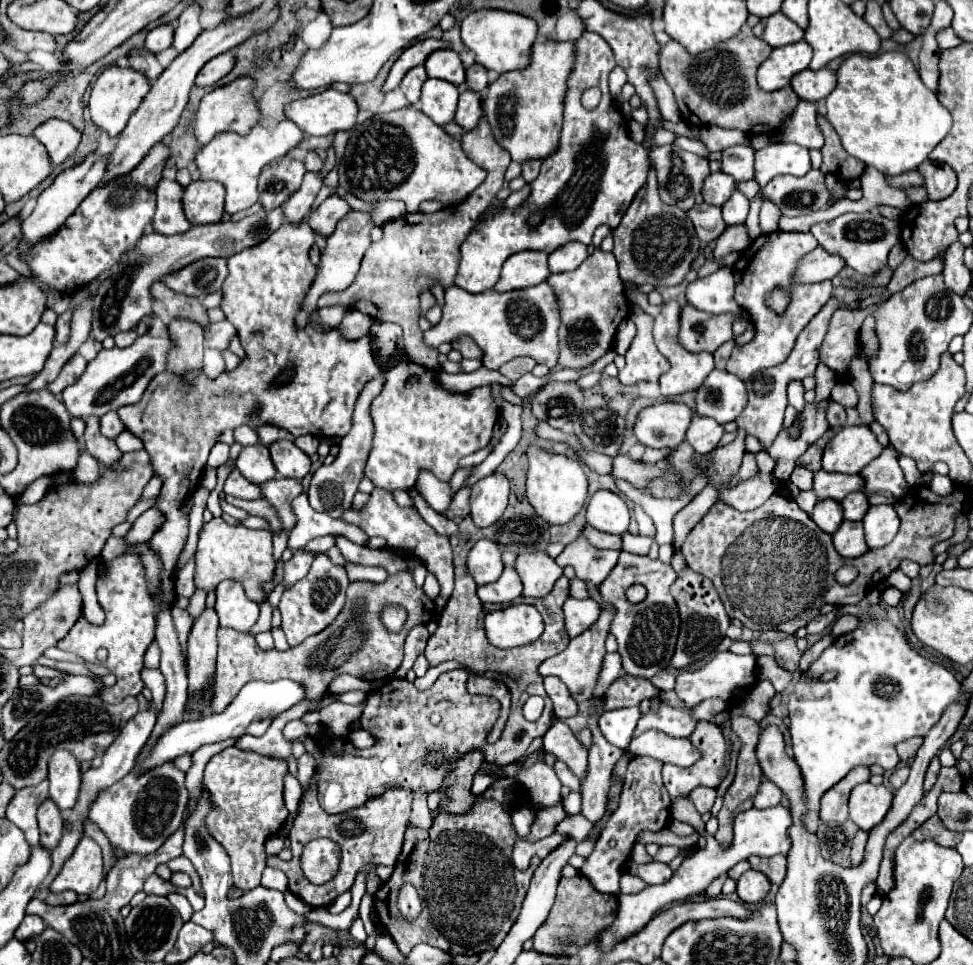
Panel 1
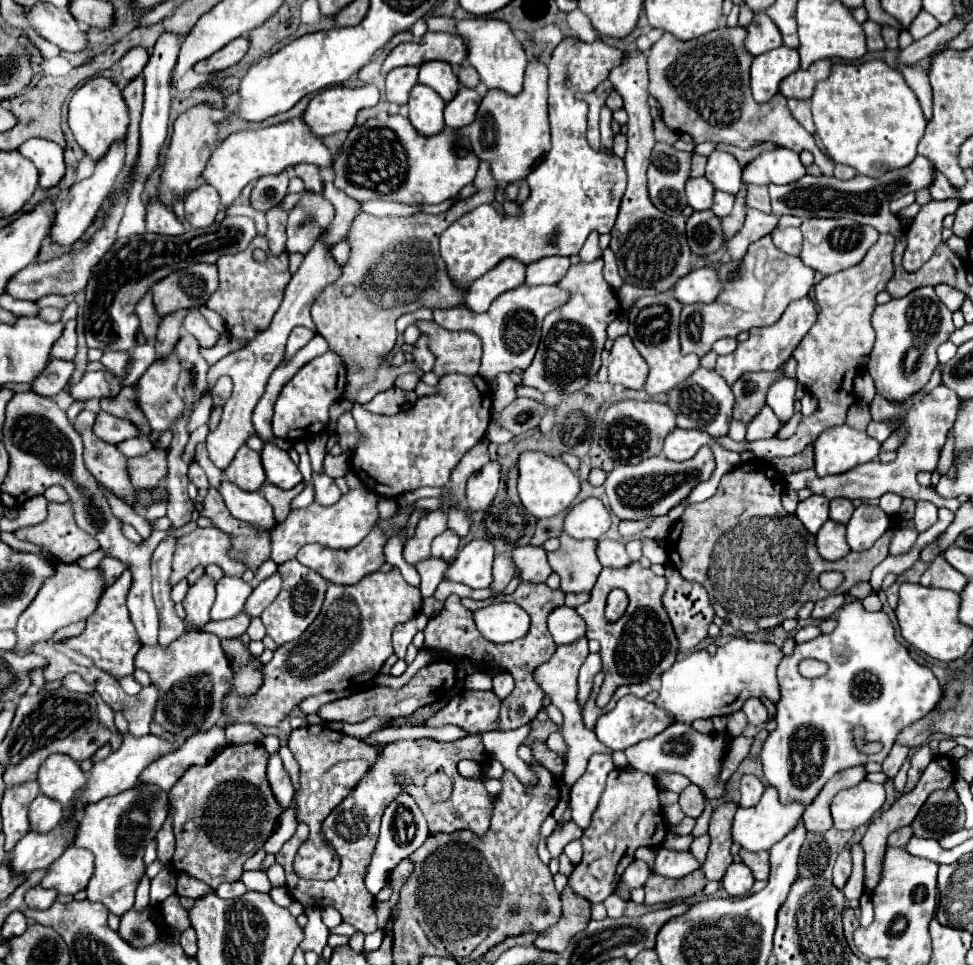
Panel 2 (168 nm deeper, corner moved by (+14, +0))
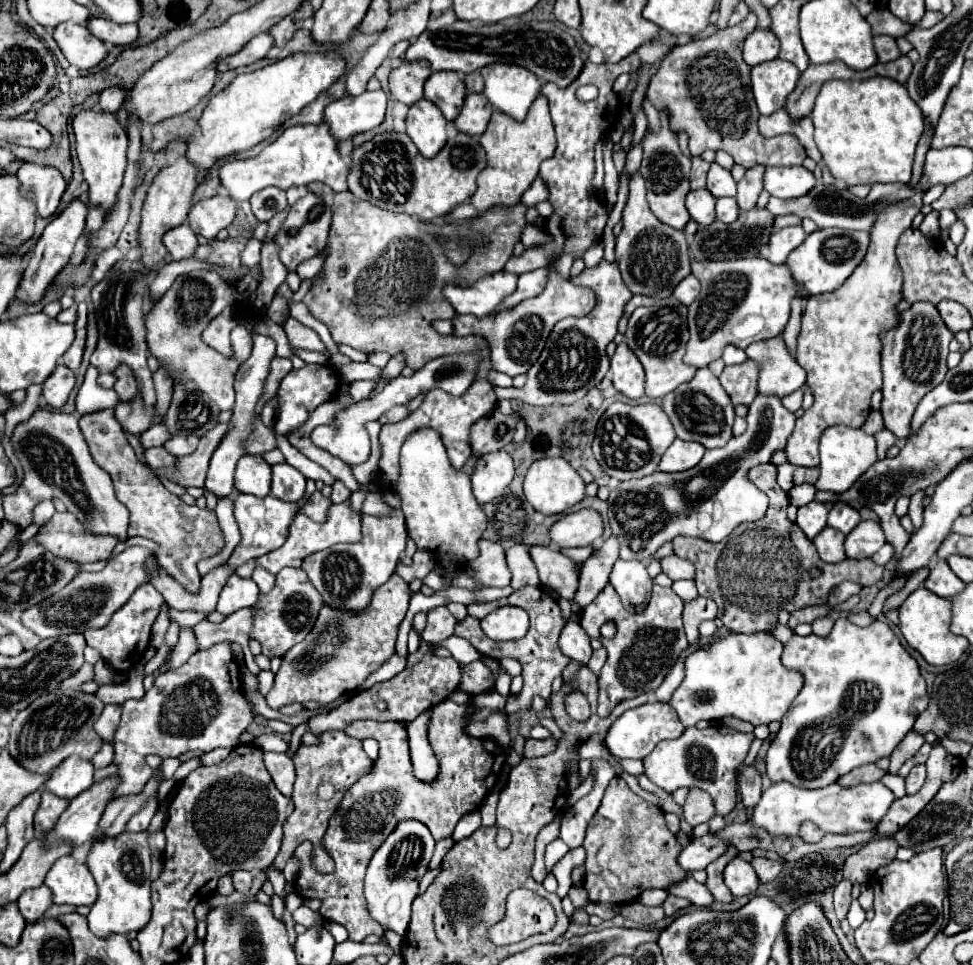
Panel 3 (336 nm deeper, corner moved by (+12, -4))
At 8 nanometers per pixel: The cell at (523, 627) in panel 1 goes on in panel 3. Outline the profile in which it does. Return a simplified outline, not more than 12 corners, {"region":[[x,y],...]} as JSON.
{"region":[[499,607],[481,619],[489,639],[509,641],[527,633],[521,607]]}

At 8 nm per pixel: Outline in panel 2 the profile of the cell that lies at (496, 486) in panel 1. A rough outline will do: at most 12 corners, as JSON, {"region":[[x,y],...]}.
{"region":[[489,461],[467,481],[467,507],[487,509],[499,489],[501,465]]}

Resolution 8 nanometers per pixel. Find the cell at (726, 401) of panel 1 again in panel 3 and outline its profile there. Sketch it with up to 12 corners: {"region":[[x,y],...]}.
{"region":[[707,367],[661,407],[677,437],[707,449],[733,437],[735,407]]}

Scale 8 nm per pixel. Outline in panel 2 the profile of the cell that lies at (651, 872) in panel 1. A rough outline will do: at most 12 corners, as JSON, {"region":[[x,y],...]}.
{"region":[[659,849],[655,873],[685,877],[699,869],[691,851]]}

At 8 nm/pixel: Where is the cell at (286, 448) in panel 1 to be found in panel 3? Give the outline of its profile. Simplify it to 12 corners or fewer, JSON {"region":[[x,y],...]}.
{"region":[[289,463],[273,469],[271,493],[283,501],[305,495],[305,477]]}

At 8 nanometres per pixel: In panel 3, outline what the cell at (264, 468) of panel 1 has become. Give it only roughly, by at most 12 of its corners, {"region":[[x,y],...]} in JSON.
{"region":[[263,457],[237,461],[235,489],[267,497],[271,467]]}

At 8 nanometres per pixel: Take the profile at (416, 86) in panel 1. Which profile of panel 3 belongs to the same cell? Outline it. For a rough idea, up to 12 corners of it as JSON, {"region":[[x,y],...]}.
{"region":[[403,61],[389,73],[391,95],[405,105],[423,97],[427,61]]}

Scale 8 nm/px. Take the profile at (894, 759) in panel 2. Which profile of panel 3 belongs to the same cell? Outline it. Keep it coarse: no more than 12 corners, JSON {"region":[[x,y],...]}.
{"region":[[907,733],[891,753],[889,773],[901,765],[925,743],[923,735]]}

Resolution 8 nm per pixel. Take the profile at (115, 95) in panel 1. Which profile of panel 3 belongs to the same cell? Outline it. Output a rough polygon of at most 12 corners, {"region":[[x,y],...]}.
{"region":[[115,113],[71,121],[89,205],[115,205],[127,131]]}

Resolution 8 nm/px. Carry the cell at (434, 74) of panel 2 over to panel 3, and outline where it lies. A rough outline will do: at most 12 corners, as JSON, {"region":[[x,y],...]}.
{"region":[[435,71],[425,97],[453,121],[465,99],[455,71]]}

